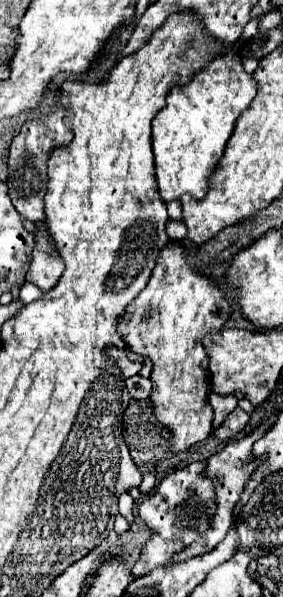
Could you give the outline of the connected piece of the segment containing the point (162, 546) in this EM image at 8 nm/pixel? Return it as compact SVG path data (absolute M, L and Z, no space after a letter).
M152 536L140 552L140 560L136 562L136 566L132 568L132 574L138 578L140 574L148 574L150 570L154 570L156 566L164 566L170 562L172 554L182 550L182 542L168 542L162 540L160 536Z

